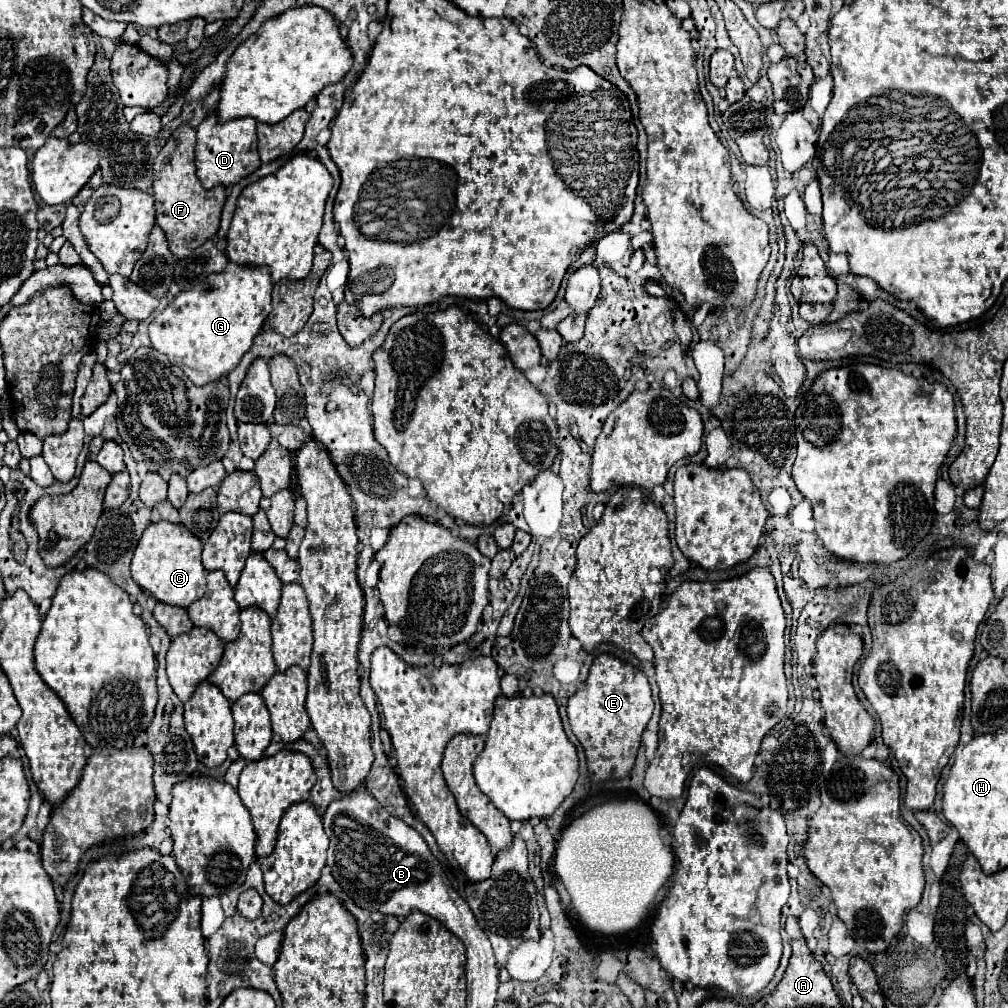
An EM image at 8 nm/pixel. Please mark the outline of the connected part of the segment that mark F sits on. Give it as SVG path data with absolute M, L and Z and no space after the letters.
M181 124L167 138L153 164L153 196L157 208L157 224L163 228L169 248L175 258L187 256L199 244L209 240L219 230L221 208L227 198L225 186L215 186L211 190L203 188L195 174L195 128Z

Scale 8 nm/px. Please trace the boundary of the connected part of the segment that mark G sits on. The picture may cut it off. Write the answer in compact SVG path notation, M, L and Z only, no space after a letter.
M229 262L223 272L215 272L191 290L181 292L159 316L155 316L155 320L149 324L151 346L165 354L171 364L183 368L193 384L209 384L229 374L251 348L253 338L259 334L265 318L271 312L271 288L273 280L265 266L243 266Z

